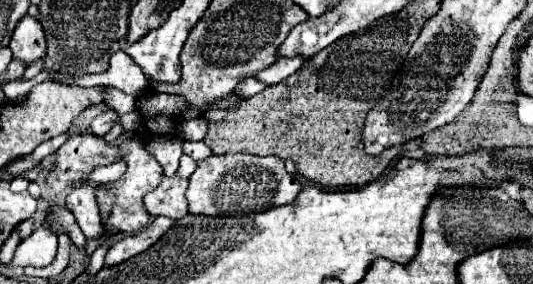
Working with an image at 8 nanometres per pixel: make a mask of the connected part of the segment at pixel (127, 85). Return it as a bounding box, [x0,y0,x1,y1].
[52,50,148,96]

